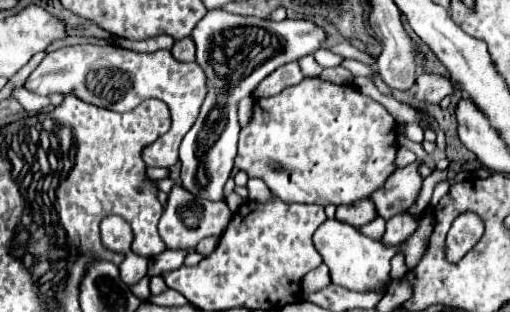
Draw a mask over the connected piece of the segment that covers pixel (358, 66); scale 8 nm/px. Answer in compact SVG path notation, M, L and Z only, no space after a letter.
M344 59L344 61L342 61L342 67L350 69L356 77L368 77L368 79L372 79L372 67L368 67L368 65L360 63L360 61L354 61L354 59Z

